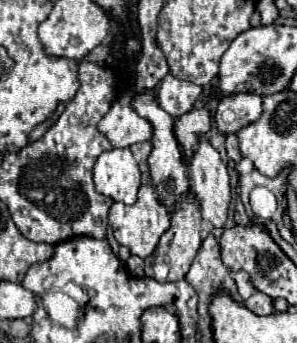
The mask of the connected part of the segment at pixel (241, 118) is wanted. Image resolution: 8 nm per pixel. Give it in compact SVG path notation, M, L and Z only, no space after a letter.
M238 93L234 97L220 99L214 115L214 125L220 133L230 135L258 121L260 113L262 113L262 97L254 93Z

